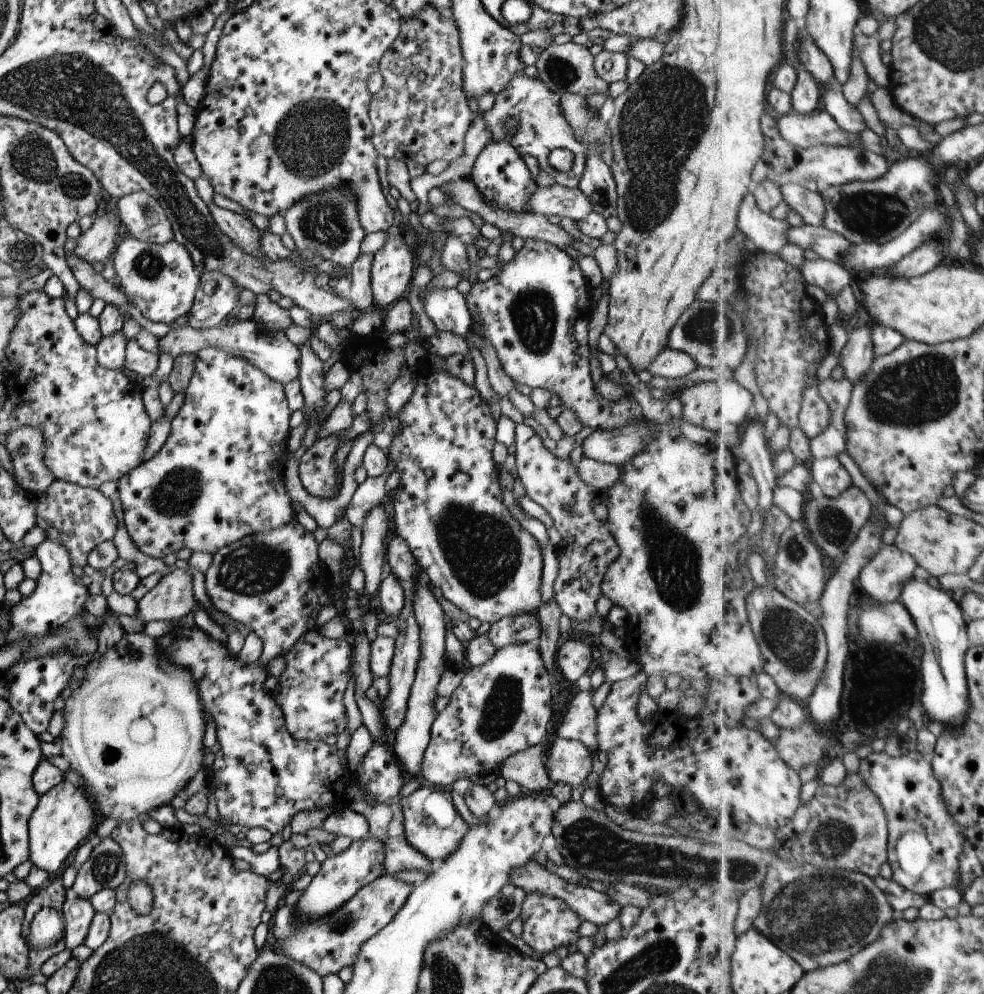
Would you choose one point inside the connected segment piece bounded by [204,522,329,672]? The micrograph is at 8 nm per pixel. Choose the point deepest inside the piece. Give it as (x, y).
(264, 580)

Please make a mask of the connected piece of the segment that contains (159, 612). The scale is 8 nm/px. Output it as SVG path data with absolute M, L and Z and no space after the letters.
M175 567L169 574L161 576L157 586L136 602L135 618L143 625L152 620L176 623L194 610L195 602L191 573Z

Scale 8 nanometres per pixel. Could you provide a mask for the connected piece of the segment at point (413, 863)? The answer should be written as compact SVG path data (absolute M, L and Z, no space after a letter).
M404 834L385 838L383 848L385 848L383 873L395 875L400 871L419 870L429 874L435 866L427 856L419 854L419 850L407 844Z

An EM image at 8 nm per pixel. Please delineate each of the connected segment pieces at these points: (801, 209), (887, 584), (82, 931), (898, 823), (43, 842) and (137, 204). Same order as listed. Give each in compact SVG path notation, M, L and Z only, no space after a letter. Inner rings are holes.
M794 183L785 184L781 191L788 207L802 217L804 224L825 226L827 208L821 193L811 192L805 186Z
M896 543L883 545L879 553L861 572L861 588L879 602L900 601L903 586L918 563L909 552L903 552Z
M67 889L61 915L63 918L62 939L65 948L73 949L83 945L92 917L95 915L89 900L78 898L73 890Z
M887 752L871 753L862 760L860 774L873 792L881 798L881 804L889 816L888 864L892 878L913 893L931 896L943 888L957 888L963 895L961 886L961 857L966 852L968 837L961 824L953 818L949 802L945 800L944 789L933 771L931 758L921 752L911 752L906 756L893 757Z
M63 779L57 786L53 786L40 796L29 818L28 860L33 866L45 871L47 875L57 874L67 865L69 857L76 852L87 834L94 831L93 824L95 824L95 812L85 792Z
M143 190L121 196L113 212L125 231L137 240L165 244L173 239L169 220L161 204Z

